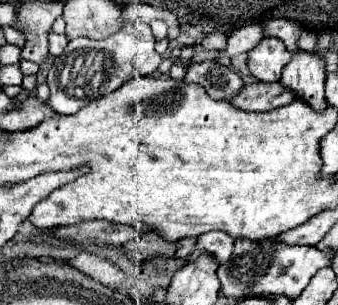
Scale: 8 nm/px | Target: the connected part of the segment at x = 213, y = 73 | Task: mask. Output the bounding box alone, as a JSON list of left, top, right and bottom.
[186,62,244,100]

